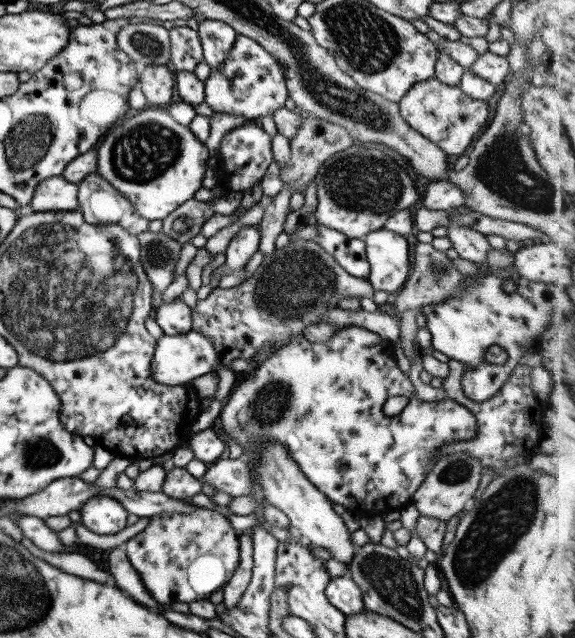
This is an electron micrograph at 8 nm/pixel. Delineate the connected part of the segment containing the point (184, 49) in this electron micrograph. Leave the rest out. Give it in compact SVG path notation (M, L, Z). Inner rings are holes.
M172 27L168 30L169 60L174 70L193 72L196 64L203 60L198 33L189 27Z

